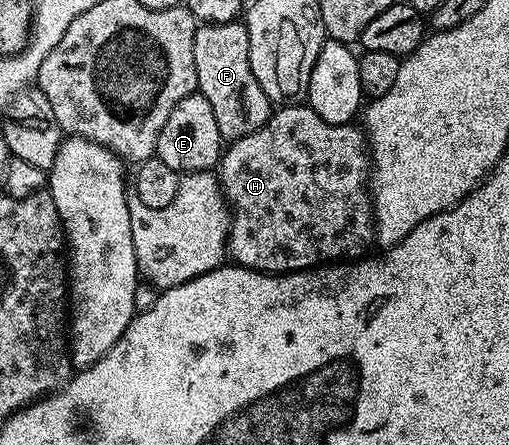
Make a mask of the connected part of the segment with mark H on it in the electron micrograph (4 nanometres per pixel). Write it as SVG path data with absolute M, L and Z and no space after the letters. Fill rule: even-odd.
M286 104L275 109L271 113L270 119L256 132L243 138L233 139L225 147L220 158L220 165L216 170L220 189L232 211L228 239L229 257L237 265L246 266L250 270L262 270L265 274L289 274L292 270L308 270L312 266L321 266L339 260L354 260L365 255L367 253L366 245L369 242L373 243L376 238L372 221L372 203L368 193L368 171L371 166L367 139L357 125L328 124L309 104Z

